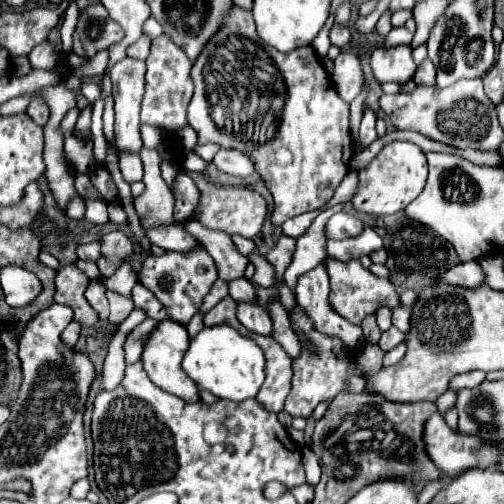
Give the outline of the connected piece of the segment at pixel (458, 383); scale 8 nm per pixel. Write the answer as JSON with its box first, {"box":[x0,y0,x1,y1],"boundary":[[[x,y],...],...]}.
{"box":[448,371,484,391],"boundary":[[[470,371],[470,373],[454,375],[454,379],[450,381],[448,389],[458,391],[458,389],[462,389],[462,387],[474,387],[474,385],[480,385],[482,379],[484,379],[484,373],[482,373],[482,371]]]}

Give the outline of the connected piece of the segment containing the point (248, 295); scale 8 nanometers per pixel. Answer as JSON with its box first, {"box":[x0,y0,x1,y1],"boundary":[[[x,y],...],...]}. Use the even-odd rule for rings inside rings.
{"box":[228,277,256,303],"boundary":[[[246,277],[234,279],[228,285],[230,285],[230,297],[236,303],[256,303],[256,289]]]}

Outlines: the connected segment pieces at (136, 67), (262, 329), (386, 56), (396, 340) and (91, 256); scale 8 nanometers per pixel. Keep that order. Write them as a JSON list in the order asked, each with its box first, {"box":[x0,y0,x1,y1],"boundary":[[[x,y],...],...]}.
[{"box":[110,57,146,153],"boundary":[[[130,57],[116,63],[114,71],[110,71],[114,109],[116,109],[116,149],[118,153],[140,153],[142,137],[140,137],[140,101],[144,93],[144,73],[146,65],[142,61],[132,61]]]},{"box":[238,305,272,337],"boundary":[[[238,305],[238,319],[252,333],[264,337],[272,335],[272,319],[268,311],[262,309],[260,305]]]},{"box":[370,45,416,85],"boundary":[[[400,45],[394,49],[376,47],[370,55],[370,65],[374,71],[374,77],[380,83],[398,83],[404,85],[414,77],[416,63],[412,59],[412,49],[408,45]]]},{"box":[378,327,406,353],"boundary":[[[390,327],[386,333],[382,333],[382,339],[380,339],[378,347],[380,347],[384,353],[388,353],[388,351],[392,351],[394,347],[398,347],[404,339],[406,339],[406,335],[404,335],[402,331]]]},{"box":[76,242,101,262],"boundary":[[[99,242],[79,244],[76,248],[76,254],[81,260],[96,262],[101,255],[100,247],[101,245]]]}]

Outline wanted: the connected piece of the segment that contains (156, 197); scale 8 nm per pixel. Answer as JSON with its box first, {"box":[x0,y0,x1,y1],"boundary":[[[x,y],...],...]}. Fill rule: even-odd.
{"box":[134,149,174,227],"boundary":[[[142,149],[140,153],[144,163],[144,193],[134,199],[134,209],[144,227],[168,227],[174,225],[172,209],[174,197],[170,197],[170,189],[160,175],[160,163],[164,161],[156,149]]]}

